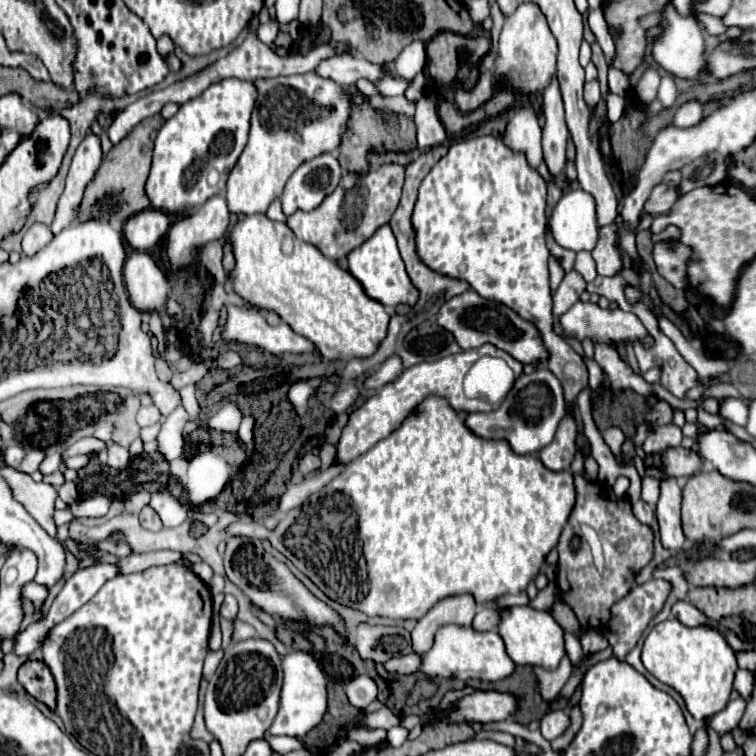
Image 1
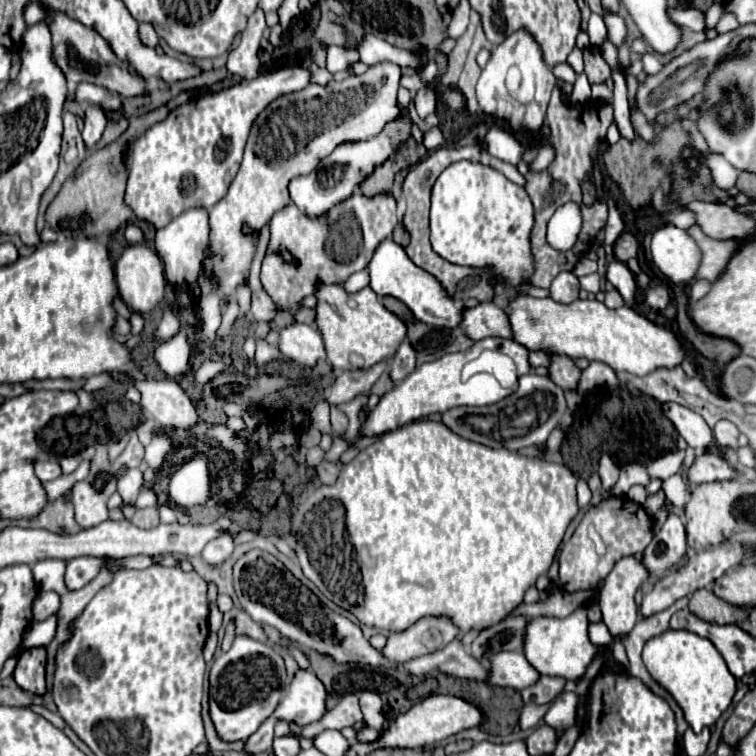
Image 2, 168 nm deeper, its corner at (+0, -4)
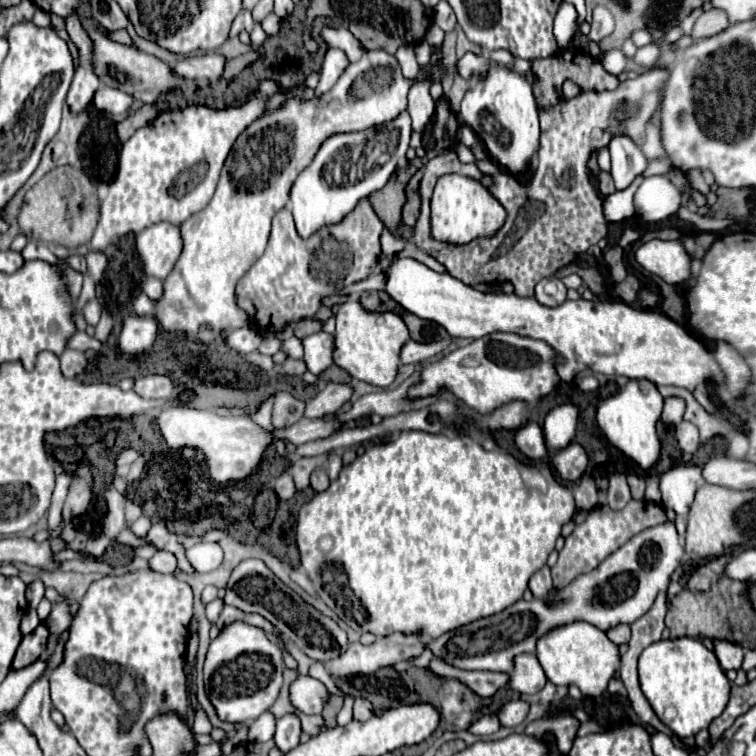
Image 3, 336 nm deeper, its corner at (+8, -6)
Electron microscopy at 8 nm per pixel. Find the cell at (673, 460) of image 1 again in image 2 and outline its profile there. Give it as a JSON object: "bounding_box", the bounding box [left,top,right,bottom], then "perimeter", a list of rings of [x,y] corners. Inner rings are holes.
{"bounding_box":[686,452,738,486],"perimeter":[[[698,452],[694,464],[686,468],[686,480],[692,486],[702,482],[714,482],[714,480],[732,480],[732,478],[738,478],[736,470],[726,460],[714,454]]]}

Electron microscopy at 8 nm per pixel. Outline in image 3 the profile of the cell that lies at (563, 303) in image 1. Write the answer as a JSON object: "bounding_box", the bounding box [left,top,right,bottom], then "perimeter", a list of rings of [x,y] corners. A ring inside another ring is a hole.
{"bounding_box":[534,278,566,306],"perimeter":[[[544,278],[536,284],[534,298],[544,306],[560,306],[566,300],[566,286],[558,278]]]}

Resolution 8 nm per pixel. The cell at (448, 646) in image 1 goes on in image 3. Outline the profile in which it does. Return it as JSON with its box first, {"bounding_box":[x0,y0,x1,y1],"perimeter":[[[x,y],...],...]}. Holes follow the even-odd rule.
{"bounding_box":[510,654,548,694],"perimeter":[[[520,654],[514,660],[514,670],[510,672],[510,688],[518,690],[520,694],[536,694],[548,678],[536,660],[536,654]]]}

